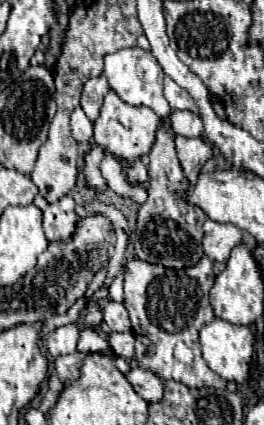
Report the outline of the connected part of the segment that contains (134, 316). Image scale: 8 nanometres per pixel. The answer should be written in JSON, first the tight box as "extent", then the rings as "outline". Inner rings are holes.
{"extent":[124,256,226,388],"outline":[[[202,256],[200,262],[192,268],[172,270],[158,264],[144,262],[140,258],[132,258],[126,262],[126,290],[124,290],[124,306],[130,314],[132,332],[136,338],[136,360],[142,368],[154,372],[156,376],[168,380],[182,382],[190,388],[226,388],[226,380],[208,368],[202,358],[198,346],[198,330],[214,318],[214,310],[210,306],[210,288],[214,286],[212,260]],[[178,344],[186,344],[192,352],[190,362],[182,362],[174,356]]]}

